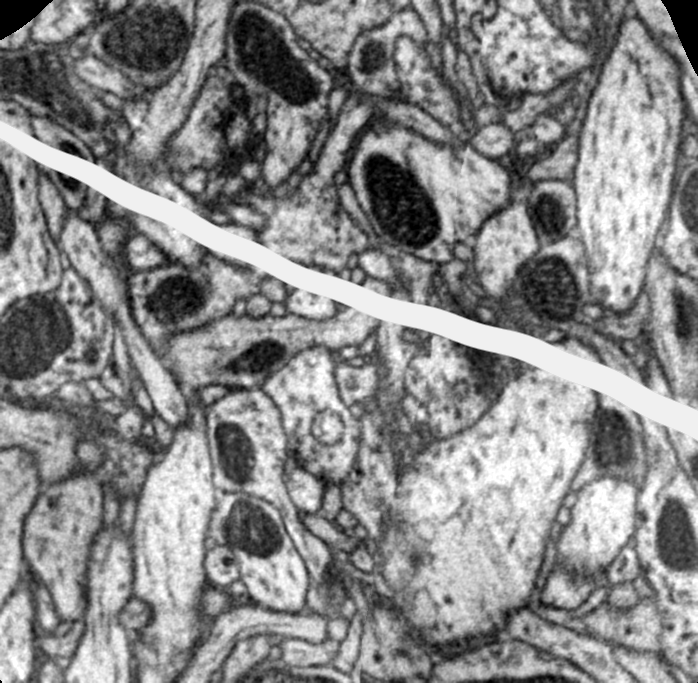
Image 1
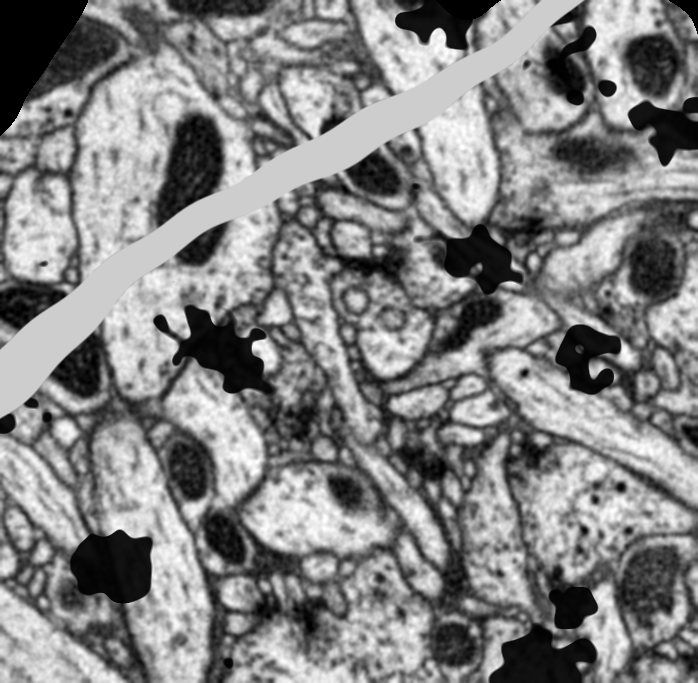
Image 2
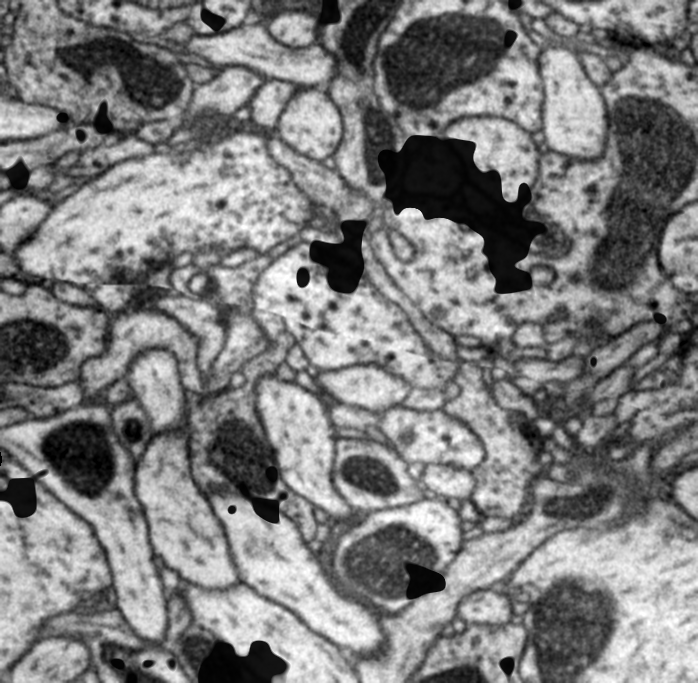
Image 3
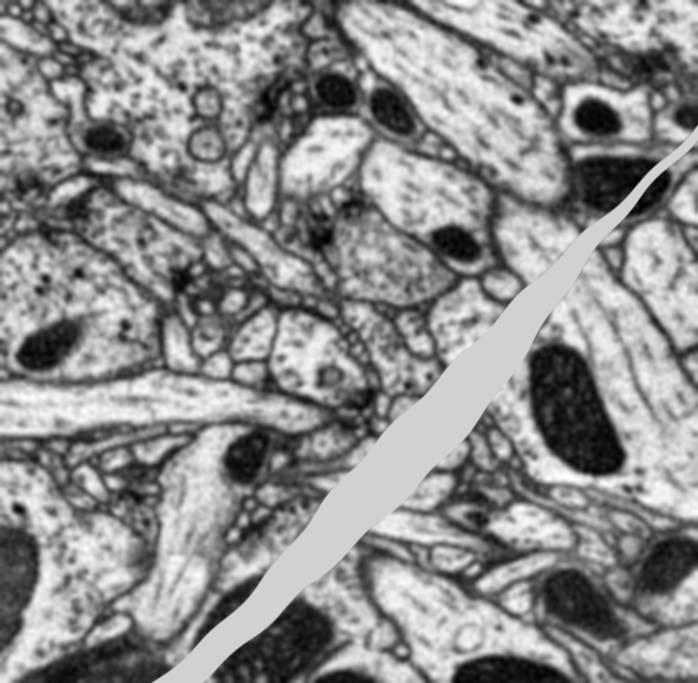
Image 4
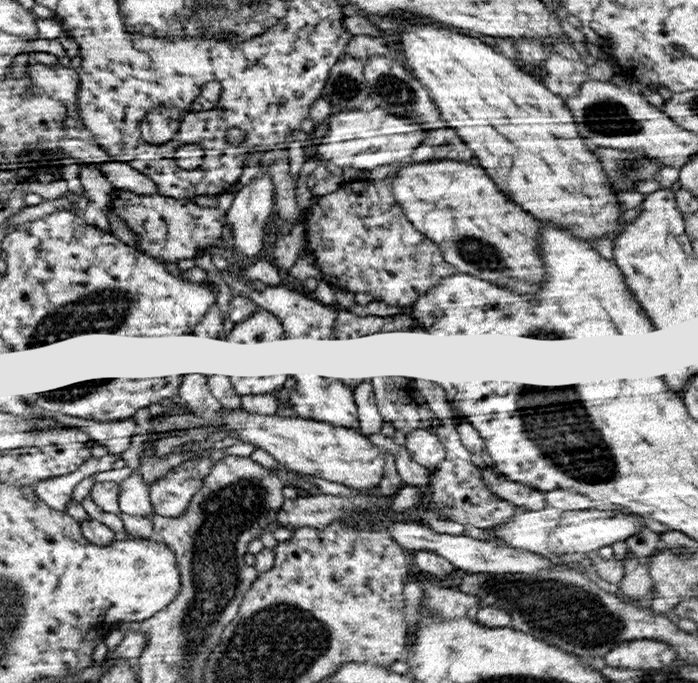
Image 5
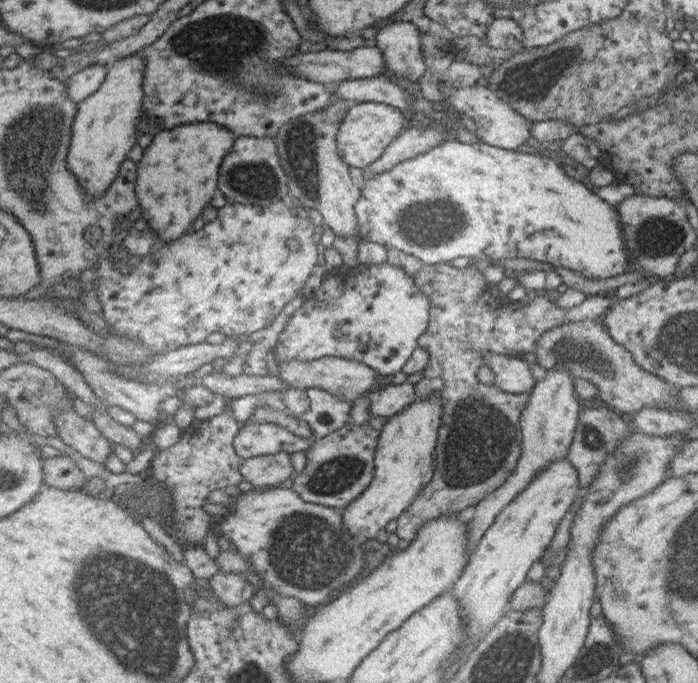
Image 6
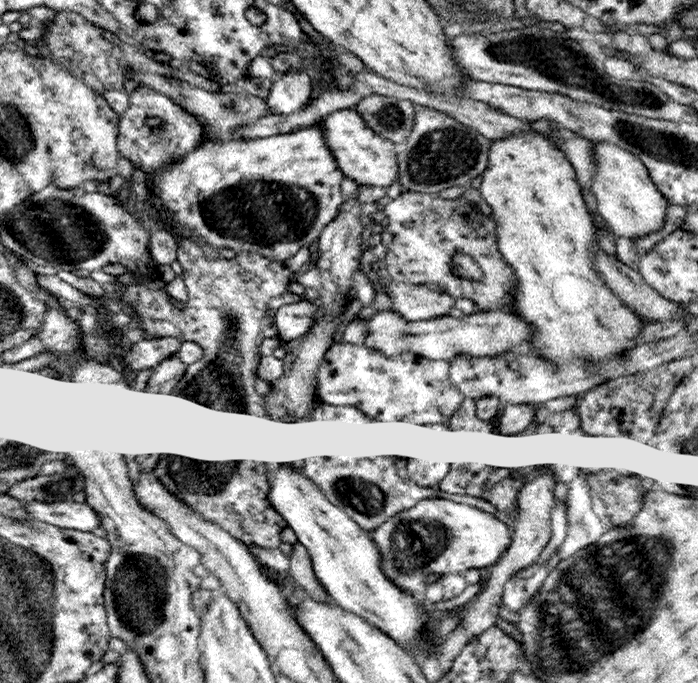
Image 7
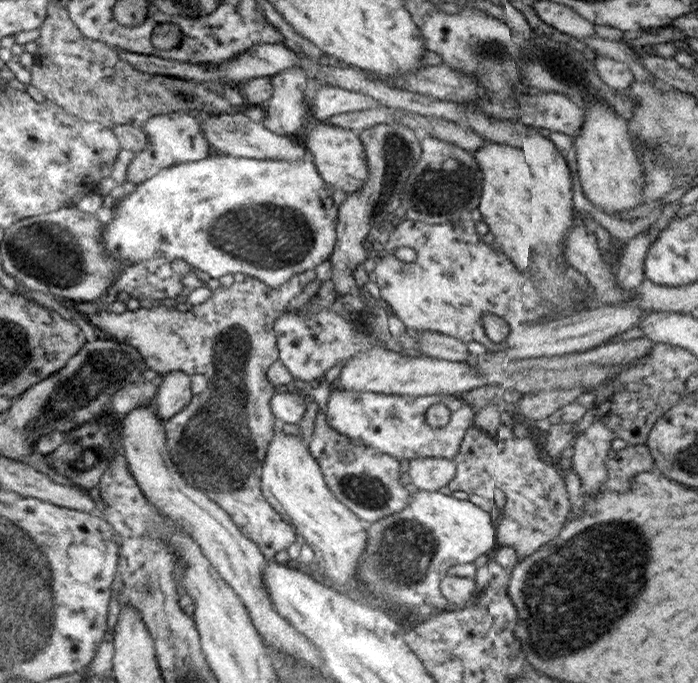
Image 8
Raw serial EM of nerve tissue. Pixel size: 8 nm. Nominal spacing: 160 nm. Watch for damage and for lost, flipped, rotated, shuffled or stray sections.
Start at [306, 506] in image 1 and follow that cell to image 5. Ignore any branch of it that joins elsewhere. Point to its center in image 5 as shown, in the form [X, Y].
[423, 447]

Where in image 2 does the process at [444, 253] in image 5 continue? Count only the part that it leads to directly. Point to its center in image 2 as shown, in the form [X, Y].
[199, 399]

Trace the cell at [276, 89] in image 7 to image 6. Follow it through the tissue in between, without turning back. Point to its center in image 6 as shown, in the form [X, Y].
[400, 41]

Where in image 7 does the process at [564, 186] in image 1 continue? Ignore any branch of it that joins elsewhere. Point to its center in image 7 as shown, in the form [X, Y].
[391, 119]

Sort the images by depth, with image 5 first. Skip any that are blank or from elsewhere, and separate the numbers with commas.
5, 4, 2, 1, 7, 8, 6, 3

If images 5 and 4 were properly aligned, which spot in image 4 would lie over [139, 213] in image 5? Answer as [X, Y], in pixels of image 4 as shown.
[125, 221]

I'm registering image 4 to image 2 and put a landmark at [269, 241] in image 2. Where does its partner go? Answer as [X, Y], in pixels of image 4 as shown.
[504, 407]

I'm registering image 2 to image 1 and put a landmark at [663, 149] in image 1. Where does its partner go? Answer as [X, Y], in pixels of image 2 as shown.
[135, 632]

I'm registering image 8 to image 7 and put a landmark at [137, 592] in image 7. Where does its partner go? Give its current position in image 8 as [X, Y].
[140, 583]

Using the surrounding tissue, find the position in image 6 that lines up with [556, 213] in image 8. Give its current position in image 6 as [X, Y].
[141, 225]

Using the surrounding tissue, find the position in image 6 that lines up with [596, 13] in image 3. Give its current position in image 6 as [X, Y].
[86, 15]

